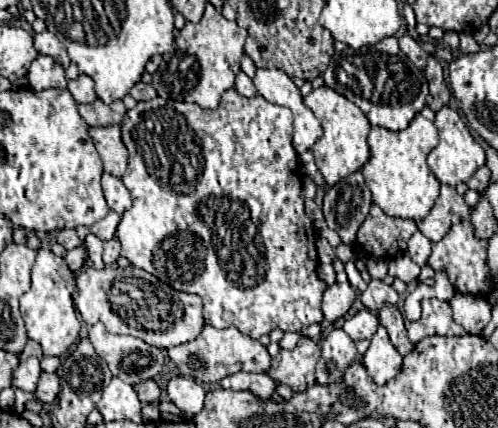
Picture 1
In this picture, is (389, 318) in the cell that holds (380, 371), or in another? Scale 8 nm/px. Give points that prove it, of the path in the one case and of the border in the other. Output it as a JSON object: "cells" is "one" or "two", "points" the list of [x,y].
{"cells":"two","points":[[379,325],[386,328],[392,344],[394,344],[403,357]]}

